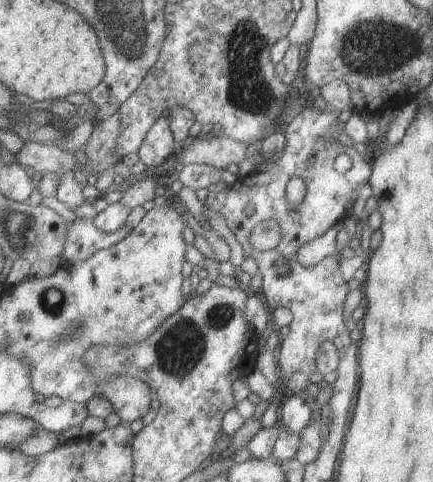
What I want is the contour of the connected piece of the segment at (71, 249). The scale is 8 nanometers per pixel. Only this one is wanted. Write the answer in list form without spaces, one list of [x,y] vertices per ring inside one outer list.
[[[76,217],[68,224],[69,232],[65,242],[65,251],[60,256],[61,264],[72,264],[94,256],[102,249],[110,248],[122,242],[134,229],[124,225],[113,233],[101,231],[94,218]]]

